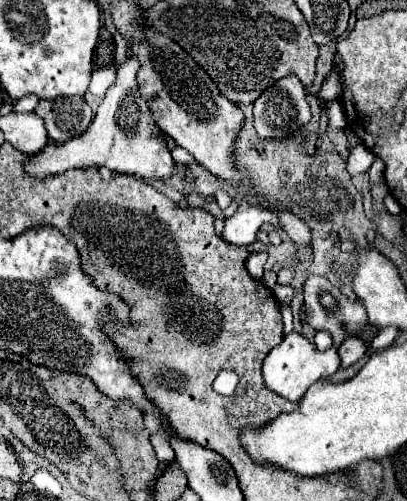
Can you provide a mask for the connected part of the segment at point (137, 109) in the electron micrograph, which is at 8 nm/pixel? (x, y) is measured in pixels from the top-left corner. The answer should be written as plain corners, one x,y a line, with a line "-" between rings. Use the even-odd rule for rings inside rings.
128,49
126,59
116,69
116,83
106,91
102,105
96,111
92,125
86,129
84,135
76,139
68,139
66,143
48,143
40,153
36,153
24,169
34,177
48,177
58,175
68,169
86,169
86,167
108,167
114,173
136,175
142,179
166,179
174,169
174,159
166,147
164,133
154,121
154,115
140,95
138,89
138,75
140,61

